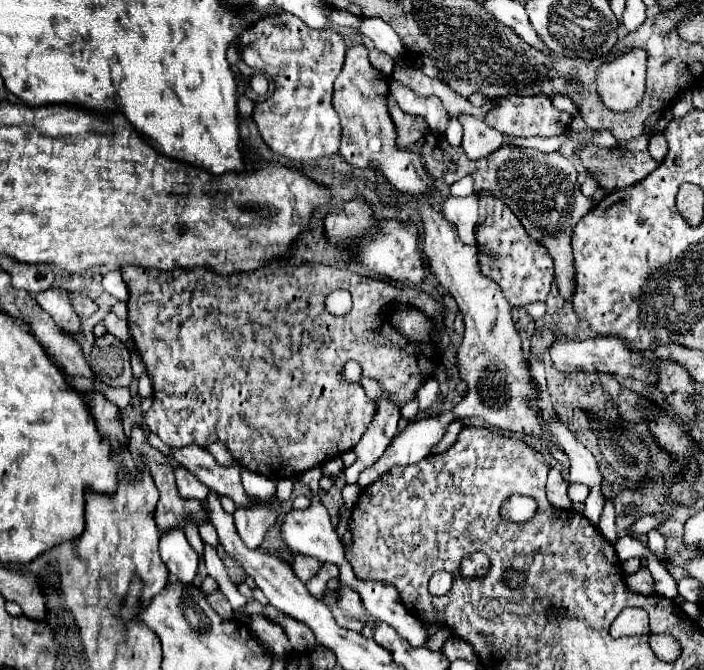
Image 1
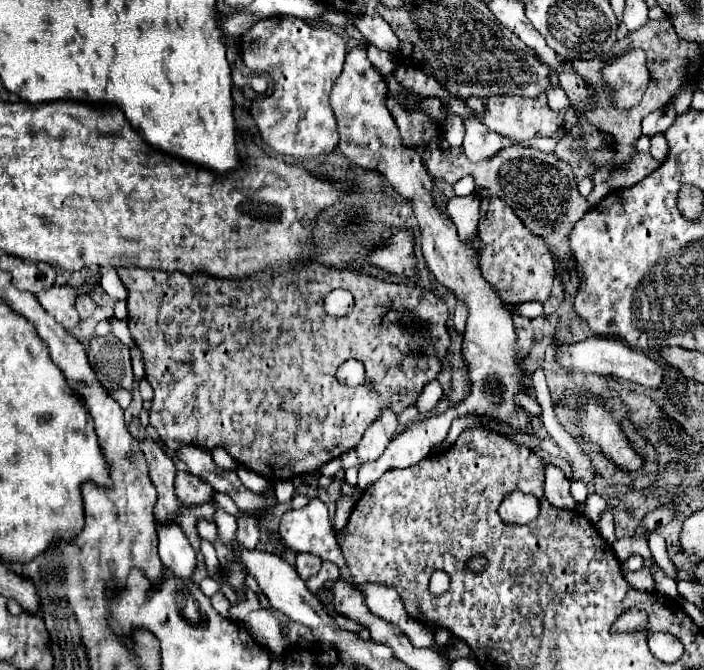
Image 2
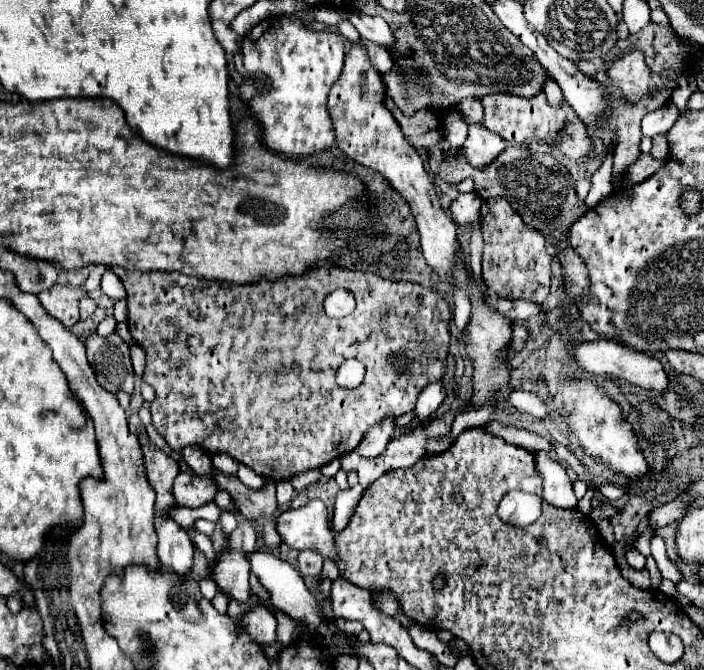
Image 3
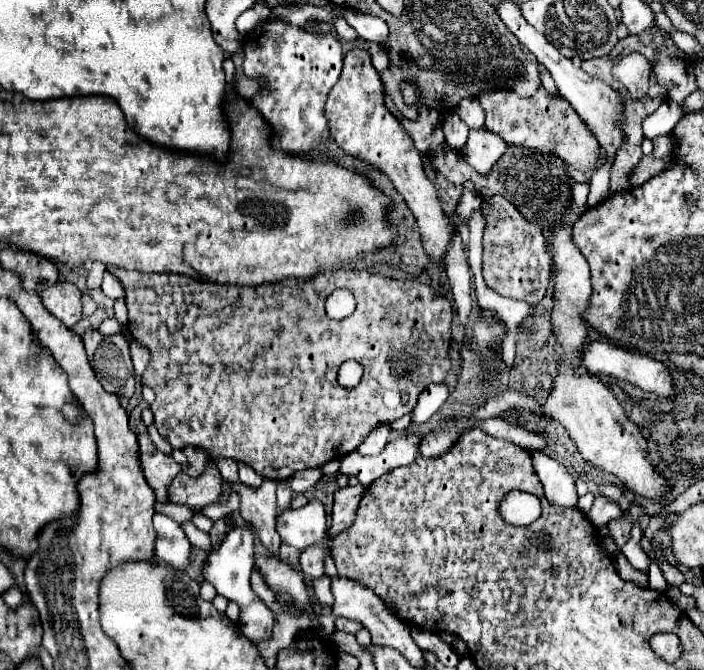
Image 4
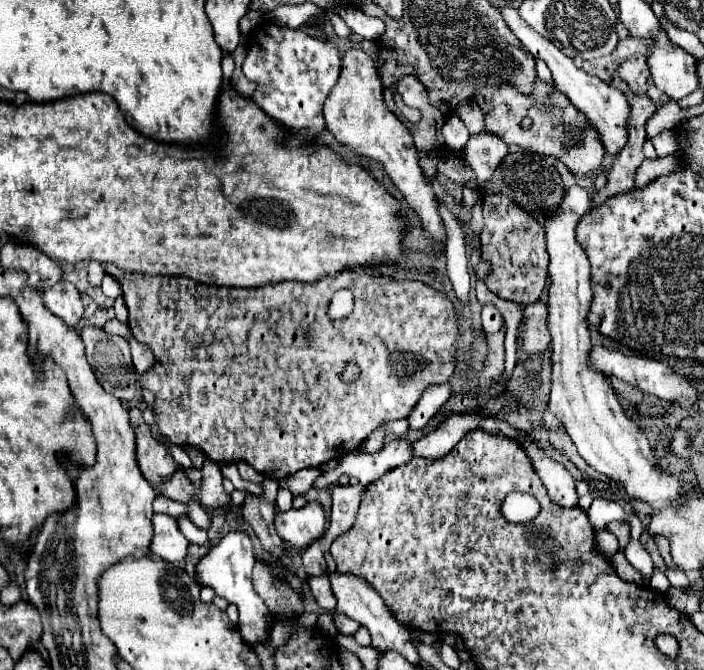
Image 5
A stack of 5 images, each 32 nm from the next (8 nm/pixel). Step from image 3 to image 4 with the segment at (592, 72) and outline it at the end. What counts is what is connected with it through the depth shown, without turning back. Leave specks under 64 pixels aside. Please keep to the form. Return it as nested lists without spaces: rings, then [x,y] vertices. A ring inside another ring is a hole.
[[[594,58],[594,60],[588,60],[588,62],[582,62],[582,70],[592,74],[592,76],[596,76],[596,78],[600,78],[600,80],[604,80],[606,84],[610,84],[612,88],[618,90],[616,82],[610,76],[610,70],[612,70],[614,64],[616,64],[614,58],[612,60],[610,58]]]

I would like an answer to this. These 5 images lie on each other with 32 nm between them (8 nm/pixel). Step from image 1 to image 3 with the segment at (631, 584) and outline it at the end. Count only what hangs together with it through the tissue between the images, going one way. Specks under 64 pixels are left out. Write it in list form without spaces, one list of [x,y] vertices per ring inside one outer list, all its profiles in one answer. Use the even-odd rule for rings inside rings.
[[[624,558],[618,560],[620,564],[620,570],[622,570],[622,576],[636,588],[640,590],[650,590],[652,588],[652,582],[650,582],[650,572],[644,568],[644,570],[632,570]]]

